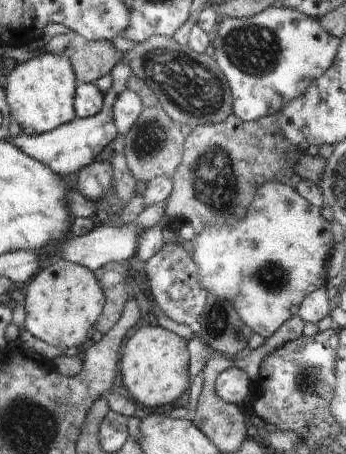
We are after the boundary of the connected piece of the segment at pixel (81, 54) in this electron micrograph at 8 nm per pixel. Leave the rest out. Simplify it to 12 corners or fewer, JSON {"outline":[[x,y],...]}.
{"outline":[[71,32],[63,54],[79,82],[94,83],[122,53],[111,41]]}

